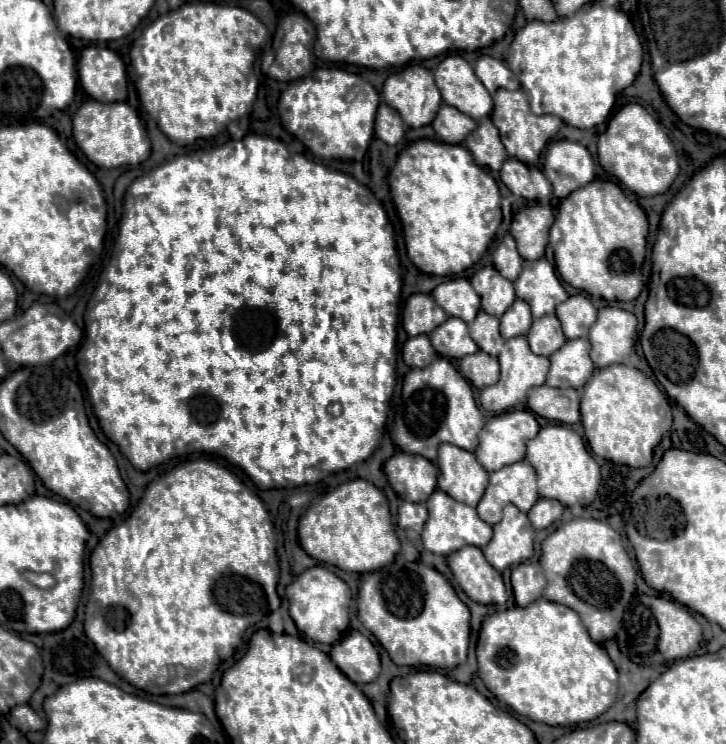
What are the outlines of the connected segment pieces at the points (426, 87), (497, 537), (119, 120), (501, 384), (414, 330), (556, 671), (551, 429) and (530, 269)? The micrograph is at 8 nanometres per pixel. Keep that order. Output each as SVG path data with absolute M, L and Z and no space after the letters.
M419 64L409 65L408 68L388 76L382 86L382 98L390 108L394 108L402 116L402 120L408 128L420 128L420 126L430 124L442 102L440 92L434 84L432 72L428 72L424 66Z
M514 504L504 508L504 516L494 524L494 536L482 550L486 560L496 568L504 570L514 564L522 564L534 554L534 528L528 524L528 516Z
M96 100L84 102L72 118L74 142L86 154L86 158L100 168L118 168L126 164L140 164L150 156L150 140L138 112L126 102L100 104Z
M516 336L516 340L506 340L504 348L498 356L500 362L500 380L480 392L480 404L488 412L504 412L514 408L516 404L526 402L526 394L534 386L542 386L550 368L550 356L540 356L528 352L528 342L524 336Z
M412 294L402 310L402 326L408 336L428 334L446 318L446 312L432 300L430 294Z
M544 598L532 602L528 608L516 606L484 618L476 656L478 676L502 704L510 706L520 716L548 726L590 722L604 714L618 696L618 672L606 650L588 636L588 630L576 612Z
M564 424L544 426L536 438L528 442L526 462L536 470L538 494L548 500L558 500L562 506L590 506L600 488L600 466L586 450L584 440Z
M546 258L524 260L522 274L514 282L514 288L516 296L530 306L534 318L554 314L556 306L568 298L552 264Z

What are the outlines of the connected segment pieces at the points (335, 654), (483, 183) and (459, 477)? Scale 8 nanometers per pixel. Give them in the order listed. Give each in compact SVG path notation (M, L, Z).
M350 630L332 646L332 662L354 682L368 684L380 674L380 658L372 642L358 630Z
M430 139L412 142L400 152L396 166L390 170L388 182L392 200L402 220L408 258L418 270L434 276L452 276L468 270L484 256L502 222L500 194L494 178L484 168L474 164L472 154L464 146Z
M440 444L438 468L438 488L442 492L468 506L476 506L480 502L488 486L488 472L478 464L472 452L452 444Z

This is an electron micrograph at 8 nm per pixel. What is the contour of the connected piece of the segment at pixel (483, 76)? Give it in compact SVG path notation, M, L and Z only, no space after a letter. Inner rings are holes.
M480 56L474 66L474 72L490 94L494 94L498 88L506 88L506 90L520 88L520 82L512 74L512 70L508 66L504 66L504 62L500 62L492 56Z

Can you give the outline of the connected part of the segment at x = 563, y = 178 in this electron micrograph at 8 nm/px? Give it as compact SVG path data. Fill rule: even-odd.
M570 140L548 144L544 176L550 180L556 198L566 198L576 188L594 180L594 160L586 146Z

